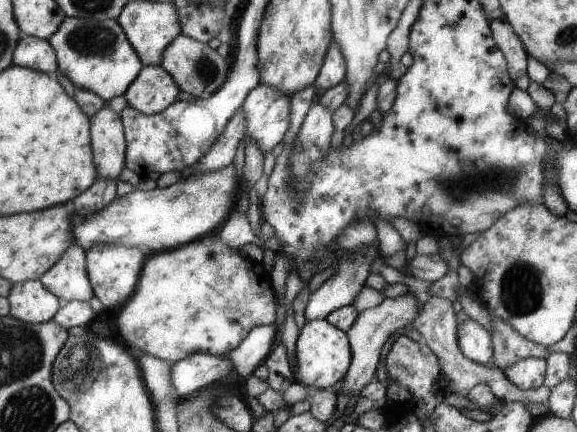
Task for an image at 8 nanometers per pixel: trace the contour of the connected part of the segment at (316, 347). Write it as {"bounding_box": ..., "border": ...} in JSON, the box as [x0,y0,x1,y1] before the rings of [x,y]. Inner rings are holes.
{"bounding_box":[295,319,352,389],"border":[[[314,319],[305,322],[299,330],[295,342],[295,382],[301,382],[309,388],[329,389],[346,376],[351,361],[352,354],[347,335],[331,323],[324,319]]]}

